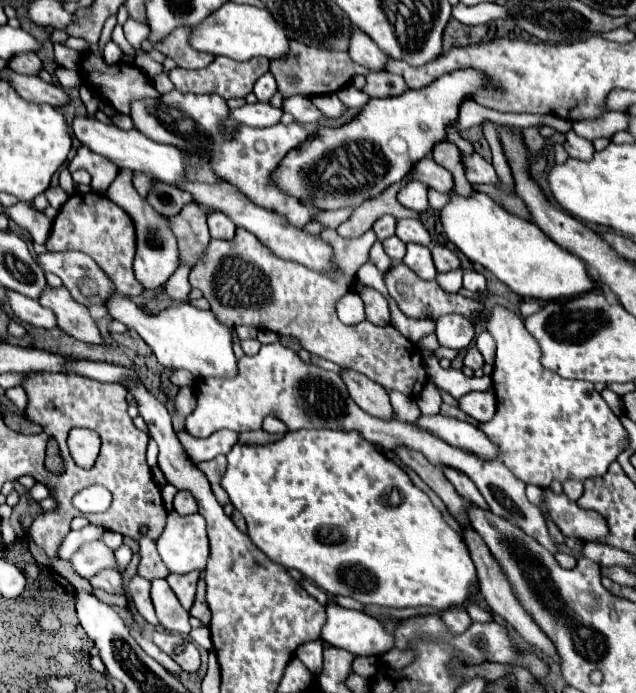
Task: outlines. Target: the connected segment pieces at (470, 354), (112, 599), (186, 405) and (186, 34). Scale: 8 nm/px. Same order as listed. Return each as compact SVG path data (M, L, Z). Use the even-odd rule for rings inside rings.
M468 348L466 358L464 358L464 366L472 368L472 370L478 370L478 368L484 366L484 358L482 358L482 354L478 352L478 348Z
M94 590L94 594L96 594L102 602L106 602L106 604L126 608L127 599L125 595L106 594L106 592L100 592L100 590Z
M186 386L180 388L178 394L176 394L176 416L172 418L174 428L176 428L178 432L184 430L184 420L186 420L188 412L192 412L194 404L196 404L196 398L192 396L192 388L186 388Z
M178 28L176 32L172 32L170 36L166 36L156 46L152 46L152 44L148 44L148 40L144 40L142 48L146 52L150 52L150 48L156 48L164 56L170 56L180 68L188 68L188 70L204 68L204 66L208 66L214 60L214 54L198 52L198 50L194 50L190 46L190 30L188 28Z

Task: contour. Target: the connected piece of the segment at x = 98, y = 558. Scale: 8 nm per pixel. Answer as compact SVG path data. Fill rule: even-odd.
M98 540L80 546L70 562L76 574L80 574L82 578L94 576L96 572L100 572L100 568L116 570L114 552L108 546L104 546L102 542L98 542Z

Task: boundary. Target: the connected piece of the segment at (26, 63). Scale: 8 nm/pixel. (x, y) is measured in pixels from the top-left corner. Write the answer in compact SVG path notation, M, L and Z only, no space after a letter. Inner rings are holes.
M22 52L22 54L16 54L12 60L8 60L8 66L14 72L28 72L36 76L38 70L42 68L42 62L34 52Z

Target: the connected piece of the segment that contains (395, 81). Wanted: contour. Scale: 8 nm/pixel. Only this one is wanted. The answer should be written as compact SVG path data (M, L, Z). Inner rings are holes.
M370 72L366 76L366 86L362 90L370 98L388 98L388 96L398 96L398 94L406 92L408 86L396 74L390 74L390 72Z

